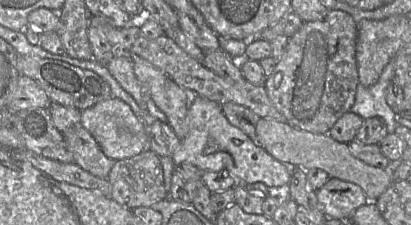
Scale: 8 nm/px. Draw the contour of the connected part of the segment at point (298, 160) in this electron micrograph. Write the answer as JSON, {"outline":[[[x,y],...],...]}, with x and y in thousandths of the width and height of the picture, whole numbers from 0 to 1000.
{"outline":[[[633,524],[623,556],[628,640],[676,716],[740,756],[783,751],[803,787],[861,813],[881,836],[898,893],[912,898],[961,804],[956,733],[922,747],[861,698],[844,636],[813,622],[798,596],[759,591],[696,538]]]}

